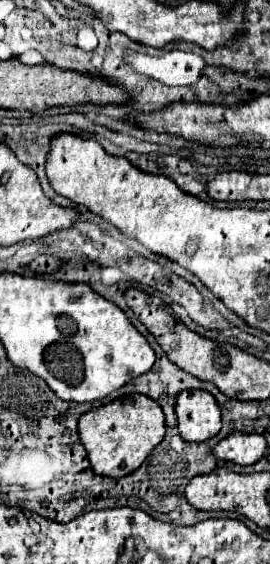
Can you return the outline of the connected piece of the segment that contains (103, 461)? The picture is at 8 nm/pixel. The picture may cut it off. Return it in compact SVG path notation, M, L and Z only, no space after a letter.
M126 395L92 409L78 419L78 435L88 451L92 471L104 477L126 477L136 471L150 451L164 439L164 413L154 399Z

